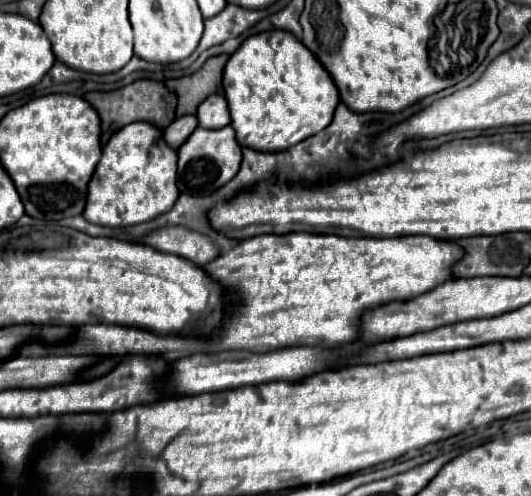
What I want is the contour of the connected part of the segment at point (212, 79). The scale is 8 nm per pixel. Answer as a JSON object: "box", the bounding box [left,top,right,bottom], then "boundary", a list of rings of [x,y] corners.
{"box":[176,55,228,117],"boundary":[[[228,55],[210,57],[194,75],[178,79],[176,97],[178,97],[178,109],[176,117],[180,115],[194,115],[198,105],[212,93],[220,91],[222,85],[222,69],[228,61]]]}

